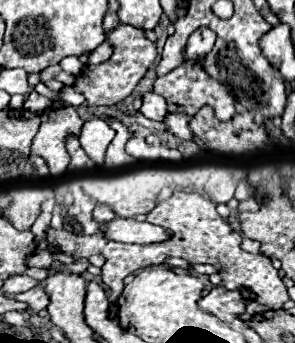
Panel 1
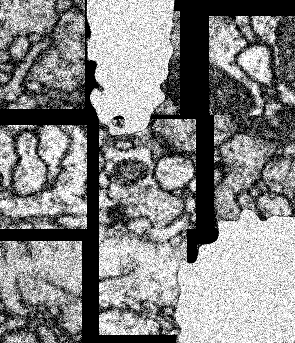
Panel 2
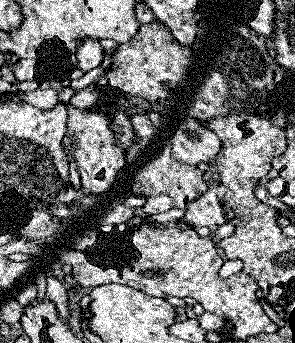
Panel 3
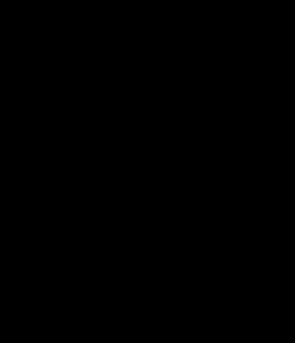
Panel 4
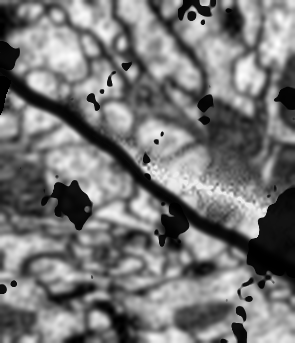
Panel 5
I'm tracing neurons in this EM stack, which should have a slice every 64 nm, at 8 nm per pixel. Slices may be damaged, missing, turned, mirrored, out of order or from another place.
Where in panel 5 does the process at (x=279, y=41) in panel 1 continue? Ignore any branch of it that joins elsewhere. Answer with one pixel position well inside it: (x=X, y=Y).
(x=249, y=79)

